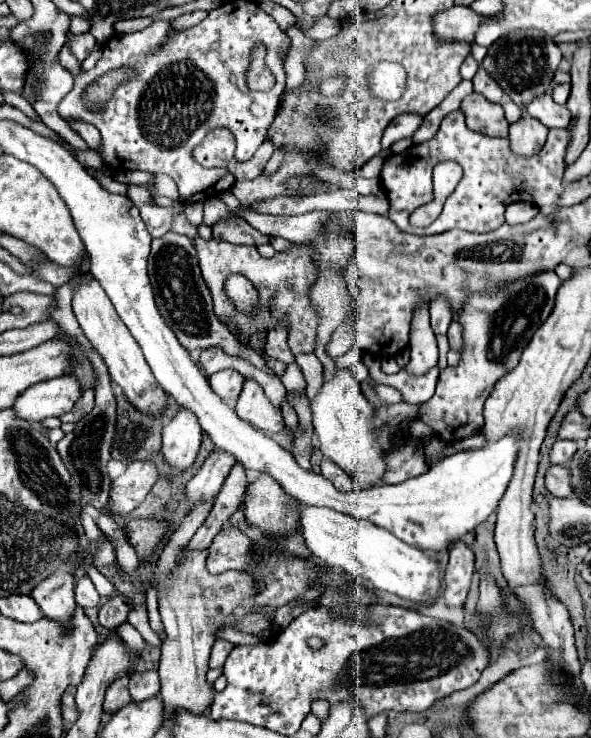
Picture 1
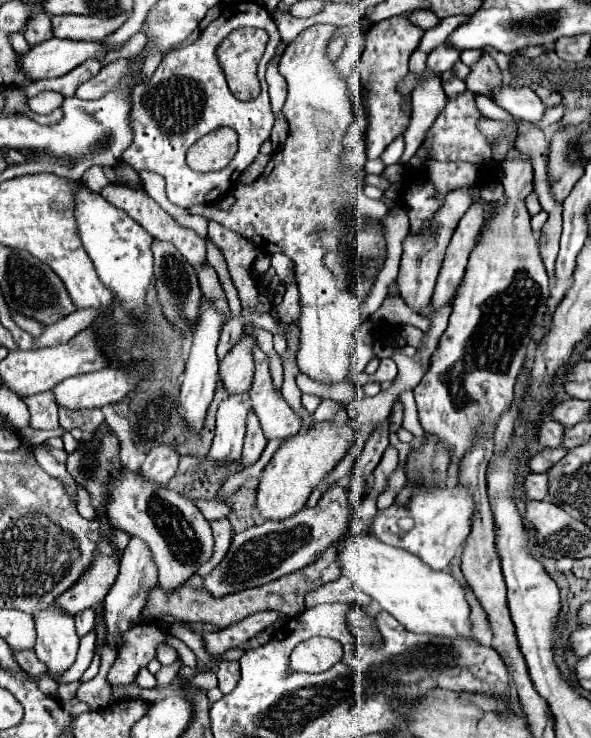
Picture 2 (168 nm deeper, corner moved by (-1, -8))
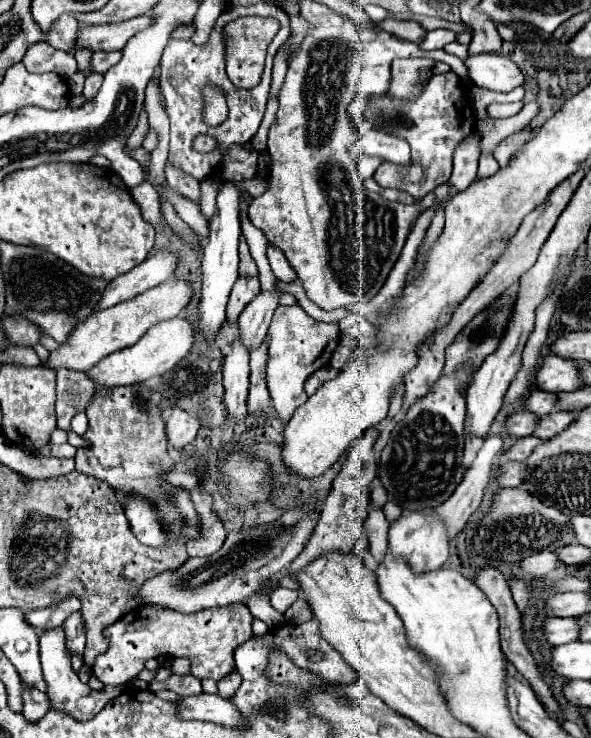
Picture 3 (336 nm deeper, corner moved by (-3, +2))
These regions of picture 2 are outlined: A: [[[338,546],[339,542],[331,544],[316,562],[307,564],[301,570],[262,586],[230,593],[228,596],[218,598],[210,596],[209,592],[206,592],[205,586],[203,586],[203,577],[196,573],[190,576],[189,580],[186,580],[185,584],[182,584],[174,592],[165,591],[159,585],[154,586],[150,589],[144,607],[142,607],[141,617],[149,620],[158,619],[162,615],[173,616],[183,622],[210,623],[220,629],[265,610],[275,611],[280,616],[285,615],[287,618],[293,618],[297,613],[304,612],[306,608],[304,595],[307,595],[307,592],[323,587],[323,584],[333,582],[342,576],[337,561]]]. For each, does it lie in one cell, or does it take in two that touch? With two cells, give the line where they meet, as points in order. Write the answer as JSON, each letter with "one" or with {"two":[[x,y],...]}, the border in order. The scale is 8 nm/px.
{"A":"one"}

